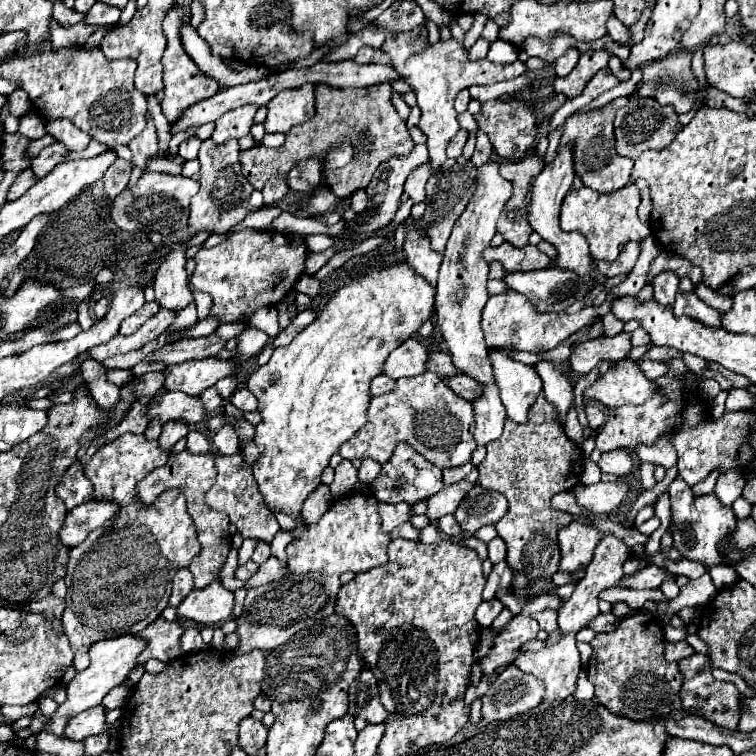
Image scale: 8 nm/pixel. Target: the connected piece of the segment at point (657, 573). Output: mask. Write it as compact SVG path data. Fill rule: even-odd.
M647 565L643 571L633 573L631 577L623 577L619 585L631 587L631 589L657 589L667 577L675 577L675 575L671 575L665 567Z

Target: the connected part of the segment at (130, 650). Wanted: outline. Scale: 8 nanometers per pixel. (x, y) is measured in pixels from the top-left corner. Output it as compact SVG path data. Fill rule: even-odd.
M123 635L123 637L115 637L115 639L105 639L105 641L97 641L93 643L93 647L89 649L91 655L91 665L85 671L79 671L67 685L67 699L59 705L59 709L49 717L49 721L43 725L41 731L45 733L53 733L53 735L63 735L65 725L69 723L69 719L73 719L75 715L79 715L81 711L95 707L97 703L101 703L101 699L115 687L121 685L123 681L127 681L127 675L133 671L135 667L135 657L141 653L141 649L145 647L145 641L137 635Z

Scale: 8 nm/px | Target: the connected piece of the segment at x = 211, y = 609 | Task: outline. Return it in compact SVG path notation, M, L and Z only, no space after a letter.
M213 579L205 589L193 589L177 607L177 617L199 625L217 625L231 617L231 613L233 593L227 591L219 579Z

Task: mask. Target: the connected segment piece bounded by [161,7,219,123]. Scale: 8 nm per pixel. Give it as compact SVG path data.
M171 9L167 19L165 19L165 35L167 35L167 43L169 49L165 49L165 59L163 59L163 83L165 83L165 97L161 101L163 107L163 115L167 117L169 123L175 123L191 105L209 99L211 95L215 95L215 91L219 89L215 79L205 79L205 75L199 71L199 67L193 63L193 59L183 51L181 47L181 39L179 39L179 25L183 19L189 17L187 9Z

